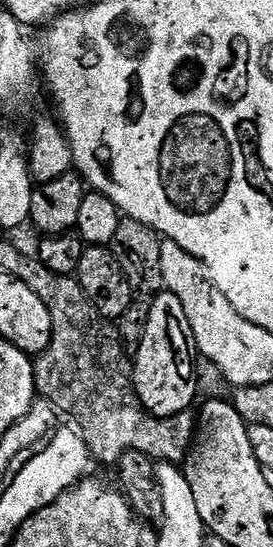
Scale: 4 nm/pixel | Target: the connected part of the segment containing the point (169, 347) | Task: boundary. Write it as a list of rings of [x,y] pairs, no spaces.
[[[163,290],[153,297],[147,328],[144,330],[142,340],[136,345],[138,353],[133,353],[132,356],[134,389],[138,401],[151,416],[175,416],[187,411],[191,407],[190,403],[196,399],[194,383],[196,356],[192,351],[192,340],[181,327],[178,329],[174,325],[182,326],[185,322],[184,306],[180,306],[180,298],[176,298],[176,294]]]

